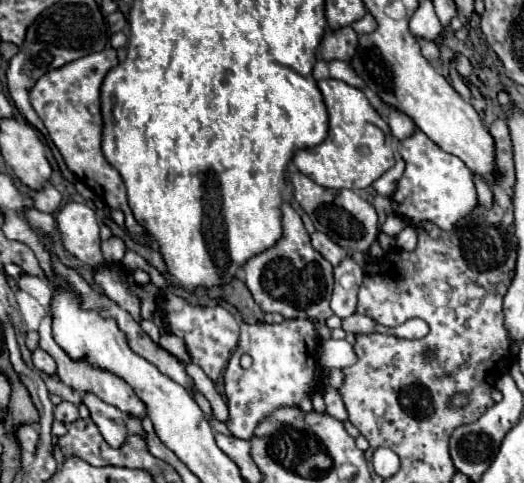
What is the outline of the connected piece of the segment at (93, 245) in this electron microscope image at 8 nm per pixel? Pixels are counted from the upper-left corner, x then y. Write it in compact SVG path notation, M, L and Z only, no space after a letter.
M67 202L57 210L55 220L67 252L91 268L101 268L105 264L99 248L99 224L87 204Z

